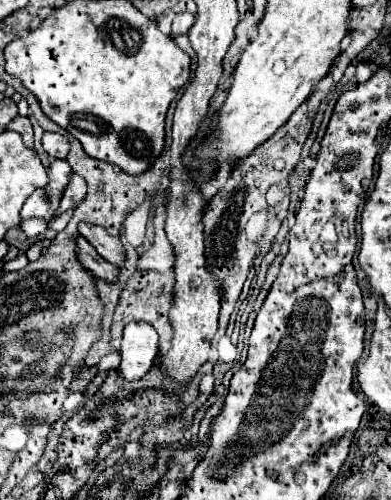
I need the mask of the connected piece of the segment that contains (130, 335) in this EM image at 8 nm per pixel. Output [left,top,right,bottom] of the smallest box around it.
[119,321,159,381]

